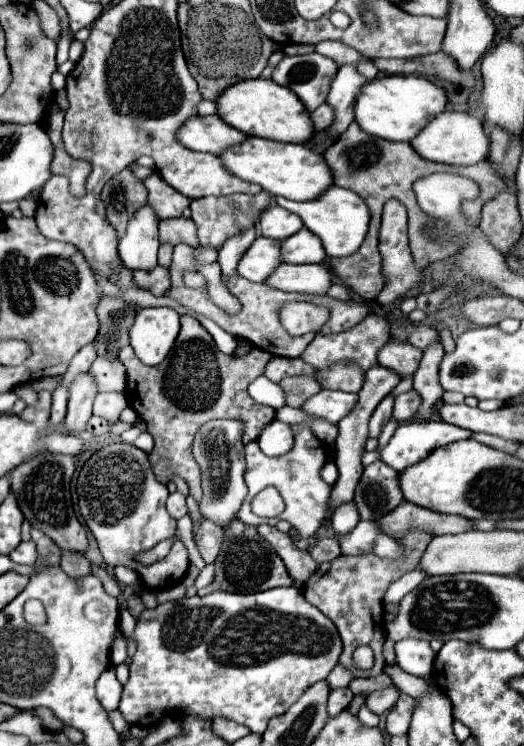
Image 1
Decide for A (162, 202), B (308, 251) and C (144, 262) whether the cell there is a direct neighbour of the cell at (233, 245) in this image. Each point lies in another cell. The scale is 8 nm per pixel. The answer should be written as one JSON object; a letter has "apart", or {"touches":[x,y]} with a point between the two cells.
{"A":"apart","B":"apart","C":"apart"}

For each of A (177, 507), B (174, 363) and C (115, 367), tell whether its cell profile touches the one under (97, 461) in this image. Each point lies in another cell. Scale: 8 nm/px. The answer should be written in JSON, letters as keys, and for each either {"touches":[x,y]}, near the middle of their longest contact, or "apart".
{"A":{"touches":[167,510]},"B":{"touches":[153,471]},"C":"apart"}

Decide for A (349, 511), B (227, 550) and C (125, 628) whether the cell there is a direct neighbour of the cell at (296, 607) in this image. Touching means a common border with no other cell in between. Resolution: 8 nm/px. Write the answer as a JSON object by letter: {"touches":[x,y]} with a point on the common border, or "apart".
{"A":"apart","B":{"touches":[245,593]},"C":{"touches":[133,628]}}

